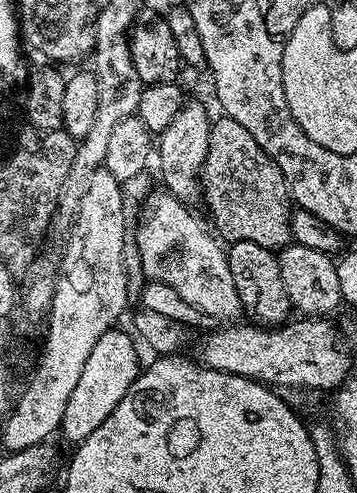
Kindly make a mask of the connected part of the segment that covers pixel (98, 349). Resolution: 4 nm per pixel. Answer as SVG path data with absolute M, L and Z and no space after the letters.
M121 328L107 330L94 344L94 349L90 352L90 357L86 359L86 364L82 367L82 377L78 380L78 385L74 387L74 392L70 396L70 401L66 403L66 413L62 416L62 424L59 433L64 434L64 438L71 444L79 444L94 432L118 408L122 396L130 392L134 380L138 377L142 369L142 361L136 355L136 346L133 335L128 334Z

